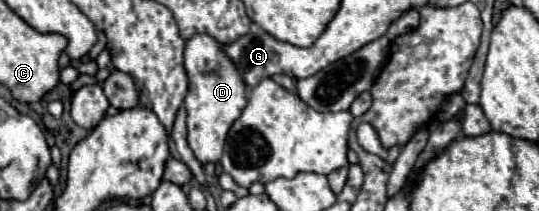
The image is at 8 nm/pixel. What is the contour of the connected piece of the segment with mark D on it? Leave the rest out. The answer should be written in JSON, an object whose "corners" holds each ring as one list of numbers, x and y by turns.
{"corners":[[192,35,186,41,184,65,190,79,188,95,184,99,188,111,188,145,202,165,214,163,222,157,228,129,246,107,246,85,234,63,226,59,220,43,210,35]]}

